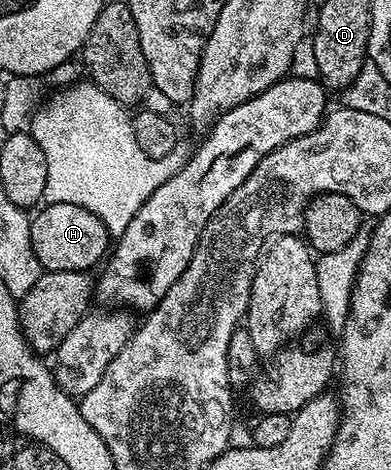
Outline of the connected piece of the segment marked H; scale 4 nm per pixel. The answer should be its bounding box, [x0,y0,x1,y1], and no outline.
[29,203,111,273]

